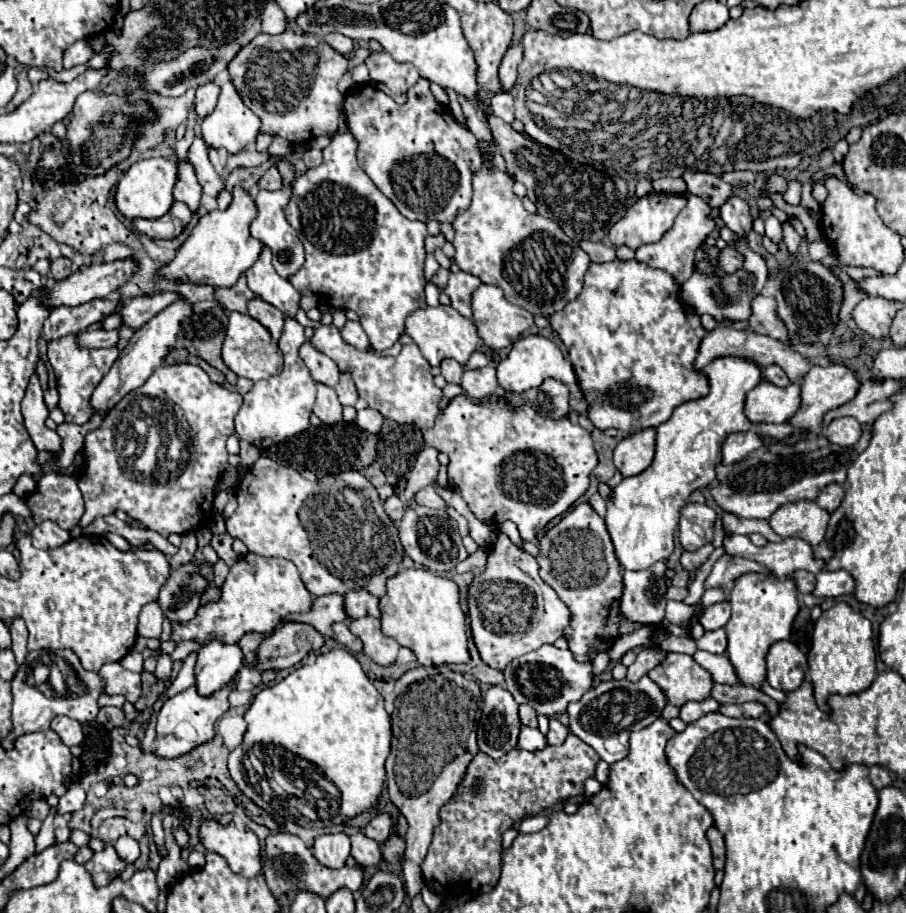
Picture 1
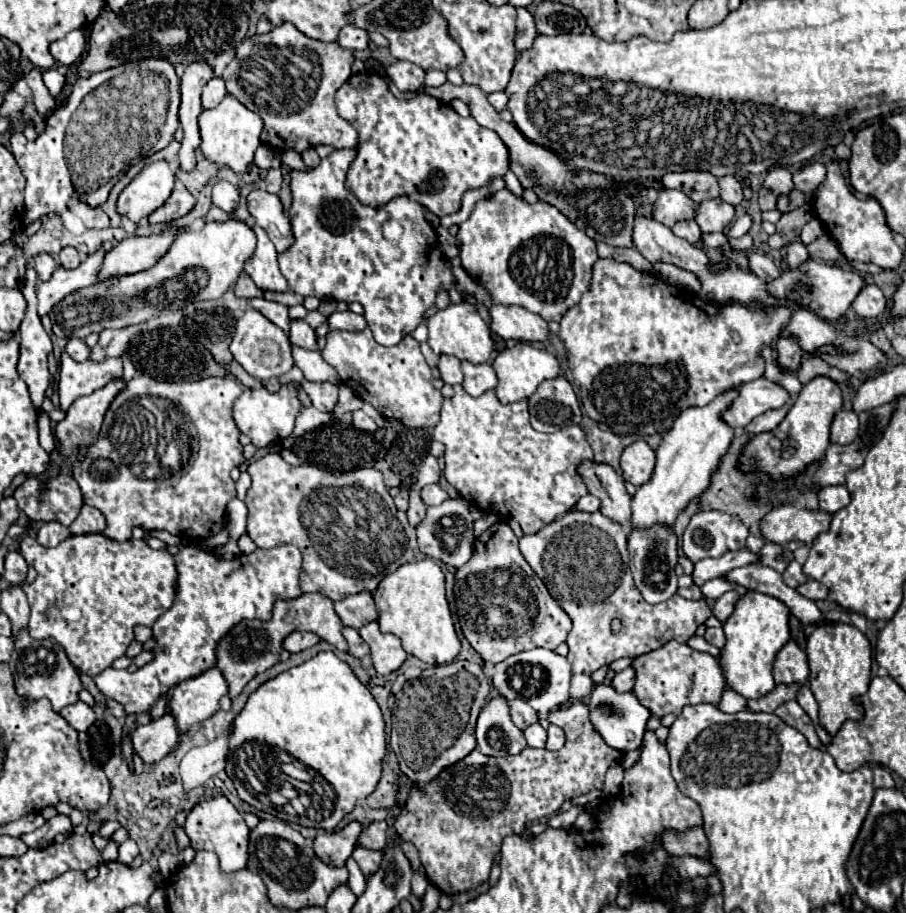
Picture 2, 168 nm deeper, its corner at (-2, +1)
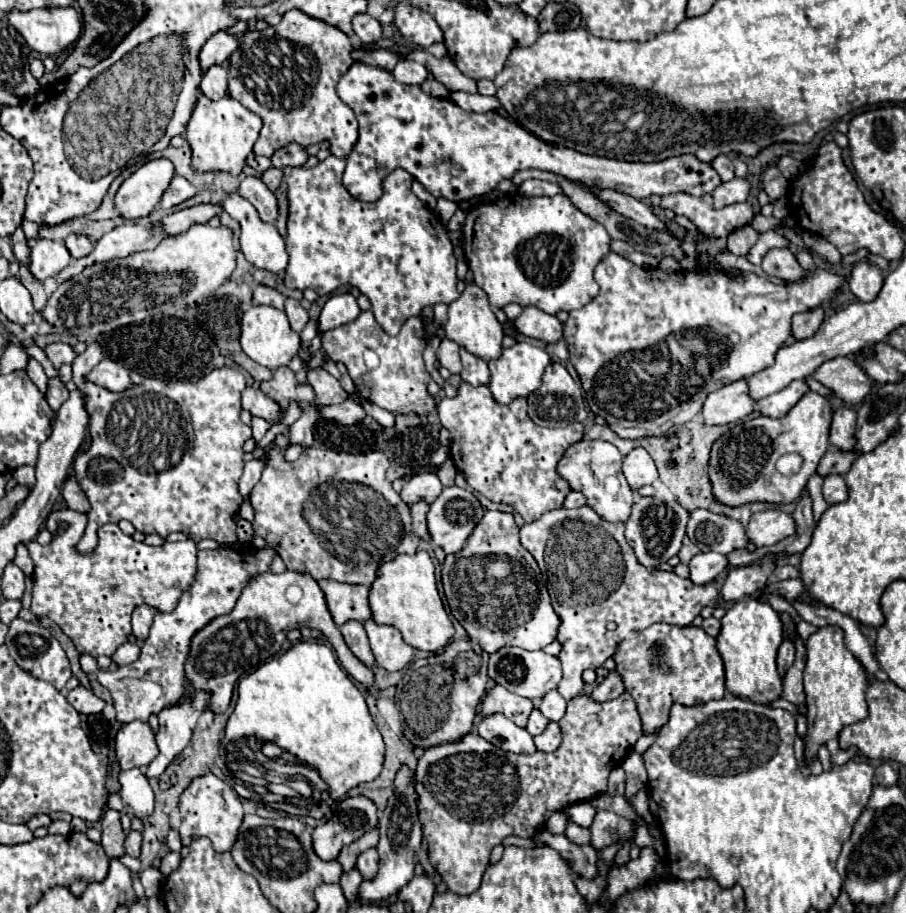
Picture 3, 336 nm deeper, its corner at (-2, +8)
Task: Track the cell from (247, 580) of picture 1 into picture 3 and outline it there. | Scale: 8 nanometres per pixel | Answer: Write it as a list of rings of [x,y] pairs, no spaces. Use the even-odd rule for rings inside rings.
[[[221,546],[217,550],[199,550],[195,582],[181,594],[179,604],[173,612],[155,614],[149,638],[145,640],[137,662],[111,672],[97,666],[95,658],[87,654],[81,656],[83,672],[95,676],[97,682],[111,692],[113,706],[117,710],[117,720],[121,724],[129,724],[133,720],[145,722],[151,714],[159,714],[163,704],[171,704],[171,700],[179,700],[179,696],[183,696],[189,686],[189,680],[185,676],[185,660],[189,654],[191,638],[199,630],[203,630],[213,618],[231,612],[245,584],[249,584],[253,576],[269,572],[269,566],[277,554],[277,546],[265,546],[259,550],[237,550],[233,546]]]

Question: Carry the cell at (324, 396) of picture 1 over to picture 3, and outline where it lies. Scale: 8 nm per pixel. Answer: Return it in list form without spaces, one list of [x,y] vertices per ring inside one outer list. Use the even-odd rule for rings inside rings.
[[[321,368],[307,372],[307,384],[313,388],[317,402],[323,404],[323,406],[341,404],[347,398],[347,394],[343,392],[339,380],[333,378],[329,372],[325,372]]]

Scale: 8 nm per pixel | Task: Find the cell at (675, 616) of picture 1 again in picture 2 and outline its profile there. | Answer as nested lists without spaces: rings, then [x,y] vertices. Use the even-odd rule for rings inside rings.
[[[571,509],[535,535],[523,535],[519,539],[521,555],[573,621],[573,629],[567,637],[567,659],[573,675],[589,675],[615,659],[649,653],[671,639],[687,643],[687,639],[695,635],[695,629],[711,617],[707,599],[687,601],[681,595],[673,595],[663,603],[649,605],[639,595],[629,569],[629,531],[631,525],[619,525],[599,511],[583,513]],[[613,619],[621,621],[619,633],[611,631]]]

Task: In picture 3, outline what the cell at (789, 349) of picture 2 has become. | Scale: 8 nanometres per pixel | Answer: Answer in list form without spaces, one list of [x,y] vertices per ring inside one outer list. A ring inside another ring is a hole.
[[[815,308],[811,312],[803,312],[803,314],[795,314],[793,322],[791,322],[791,336],[795,340],[807,340],[819,330],[821,324],[823,324],[823,310],[821,308]]]

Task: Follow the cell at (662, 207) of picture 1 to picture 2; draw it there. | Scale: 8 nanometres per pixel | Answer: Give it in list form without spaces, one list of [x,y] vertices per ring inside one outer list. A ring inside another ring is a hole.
[[[663,189],[659,191],[659,199],[653,205],[651,217],[667,227],[673,227],[677,221],[695,219],[695,207],[697,203],[691,201],[685,193]]]

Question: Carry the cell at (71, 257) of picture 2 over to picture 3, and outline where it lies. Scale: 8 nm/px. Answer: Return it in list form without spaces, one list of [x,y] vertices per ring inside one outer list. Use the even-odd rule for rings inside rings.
[[[71,234],[71,236],[67,236],[65,246],[67,246],[67,250],[71,252],[73,258],[83,258],[83,256],[87,256],[91,252],[93,242],[87,236],[75,236],[75,234]]]

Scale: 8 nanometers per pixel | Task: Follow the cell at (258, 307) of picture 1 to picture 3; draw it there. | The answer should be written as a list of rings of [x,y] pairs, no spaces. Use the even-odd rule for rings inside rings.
[[[259,284],[253,290],[253,304],[265,304],[265,306],[283,310],[283,302],[285,302],[285,296],[279,294],[275,288],[267,288],[267,286]]]

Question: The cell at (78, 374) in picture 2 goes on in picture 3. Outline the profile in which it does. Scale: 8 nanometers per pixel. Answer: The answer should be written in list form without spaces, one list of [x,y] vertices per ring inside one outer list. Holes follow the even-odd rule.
[[[111,358],[101,360],[85,378],[87,378],[87,382],[99,384],[111,392],[121,392],[131,384],[129,370]]]

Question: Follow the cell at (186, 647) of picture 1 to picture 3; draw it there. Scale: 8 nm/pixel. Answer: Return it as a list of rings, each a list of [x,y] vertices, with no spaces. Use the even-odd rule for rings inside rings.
[[[123,644],[123,648],[117,648],[117,652],[111,656],[113,658],[113,662],[115,664],[119,664],[119,666],[125,666],[125,664],[131,664],[131,662],[135,662],[137,658],[139,658],[139,654],[141,654],[141,650],[139,650],[139,646],[137,644]]]

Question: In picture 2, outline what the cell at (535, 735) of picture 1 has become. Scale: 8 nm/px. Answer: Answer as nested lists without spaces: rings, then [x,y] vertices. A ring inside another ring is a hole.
[[[533,723],[533,725],[529,725],[525,729],[525,739],[527,739],[529,747],[545,747],[547,731],[539,723]]]

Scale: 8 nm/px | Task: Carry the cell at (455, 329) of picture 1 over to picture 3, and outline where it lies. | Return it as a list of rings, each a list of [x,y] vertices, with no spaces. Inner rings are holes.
[[[467,282],[463,294],[449,304],[449,314],[447,314],[447,322],[443,324],[445,330],[445,338],[457,342],[459,346],[463,346],[467,352],[471,352],[473,356],[489,362],[501,356],[501,340],[503,340],[503,328],[497,322],[495,314],[491,312],[487,294],[475,284],[475,282]]]

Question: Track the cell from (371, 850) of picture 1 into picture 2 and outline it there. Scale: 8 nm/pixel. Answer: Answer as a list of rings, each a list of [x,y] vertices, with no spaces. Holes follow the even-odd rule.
[[[357,847],[357,849],[353,851],[353,859],[355,859],[357,865],[361,867],[363,875],[369,877],[369,875],[373,875],[373,873],[379,869],[379,863],[381,863],[381,851],[371,851],[371,849]]]

